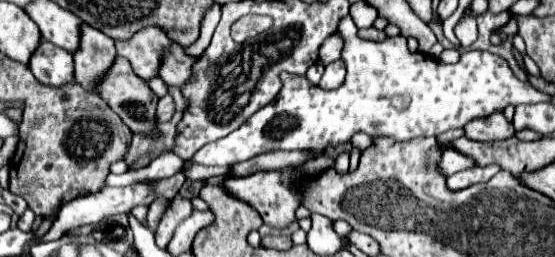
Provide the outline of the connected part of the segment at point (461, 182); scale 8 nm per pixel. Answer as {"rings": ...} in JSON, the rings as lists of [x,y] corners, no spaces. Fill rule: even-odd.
{"rings":[[[486,165],[486,167],[470,167],[464,171],[454,173],[452,177],[448,177],[446,185],[452,189],[464,189],[470,187],[474,183],[486,183],[488,179],[492,179],[496,173],[500,171],[498,165]]]}

